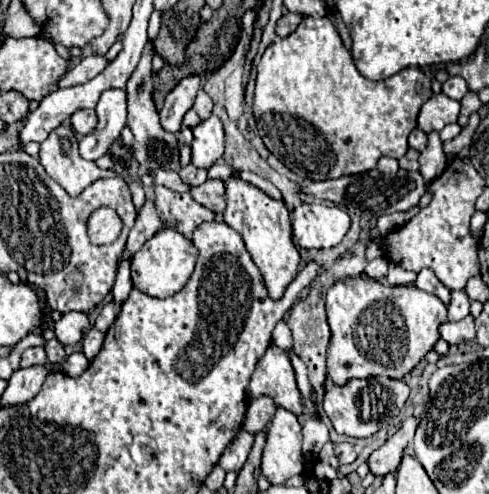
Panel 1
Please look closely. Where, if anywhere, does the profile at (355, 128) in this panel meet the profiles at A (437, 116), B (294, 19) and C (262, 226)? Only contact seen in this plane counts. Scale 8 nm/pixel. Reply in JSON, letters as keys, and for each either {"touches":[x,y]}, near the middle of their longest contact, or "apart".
{"A":{"touches":[421,107]},"B":{"touches":[293,30]},"C":"apart"}

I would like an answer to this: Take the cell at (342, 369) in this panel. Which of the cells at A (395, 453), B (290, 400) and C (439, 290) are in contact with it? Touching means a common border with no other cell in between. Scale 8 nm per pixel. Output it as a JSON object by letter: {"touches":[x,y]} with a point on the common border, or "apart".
{"A":"apart","B":"apart","C":{"touches":[430,293]}}

